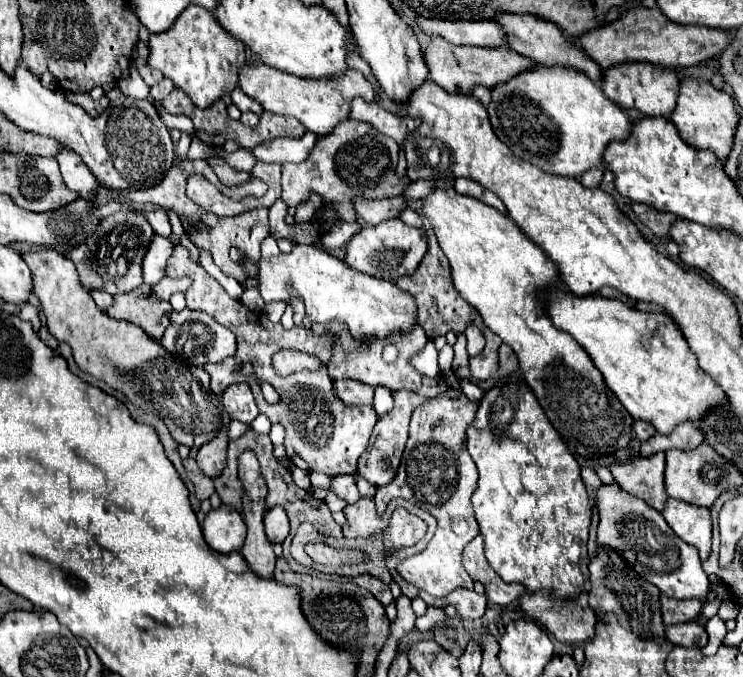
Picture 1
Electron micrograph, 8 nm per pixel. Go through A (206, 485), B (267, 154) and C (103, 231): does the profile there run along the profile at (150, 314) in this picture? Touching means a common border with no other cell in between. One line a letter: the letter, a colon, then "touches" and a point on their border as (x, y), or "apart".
A: apart
B: apart
C: touches (128, 291)

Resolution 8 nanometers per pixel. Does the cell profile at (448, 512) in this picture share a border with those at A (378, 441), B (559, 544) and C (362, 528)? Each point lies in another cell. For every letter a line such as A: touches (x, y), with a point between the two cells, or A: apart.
A: touches (399, 461)
B: touches (471, 501)
C: touches (375, 507)

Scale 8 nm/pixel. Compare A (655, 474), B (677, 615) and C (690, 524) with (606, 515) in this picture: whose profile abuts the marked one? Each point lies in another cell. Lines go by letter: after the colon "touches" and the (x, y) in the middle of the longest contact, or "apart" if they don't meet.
A: touches (639, 498)
B: touches (683, 598)
C: touches (680, 537)

